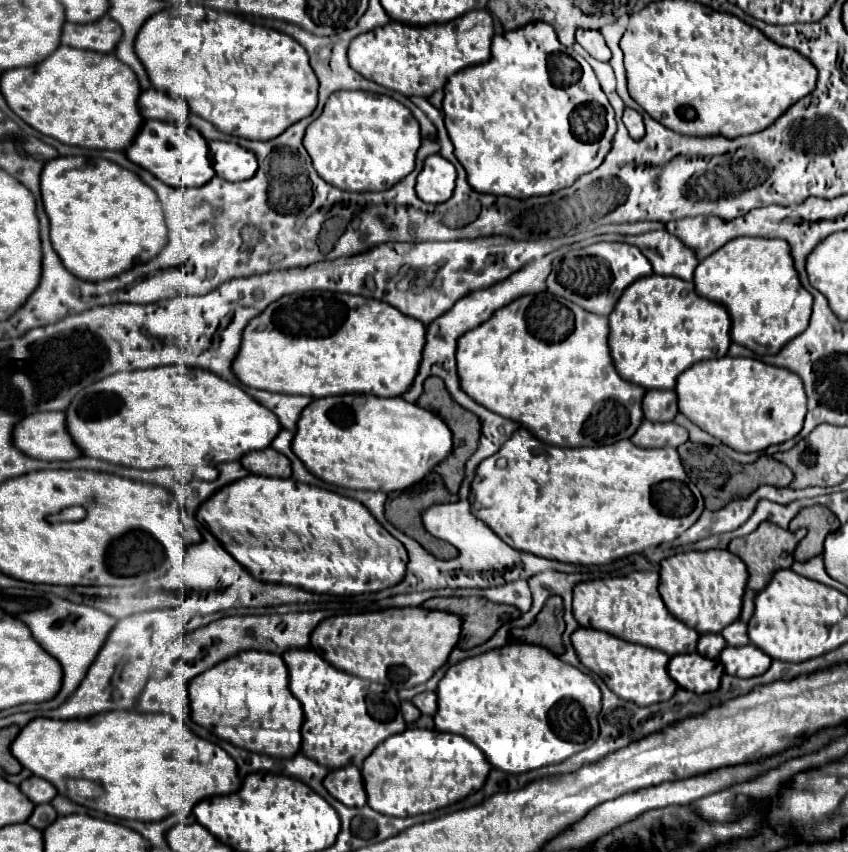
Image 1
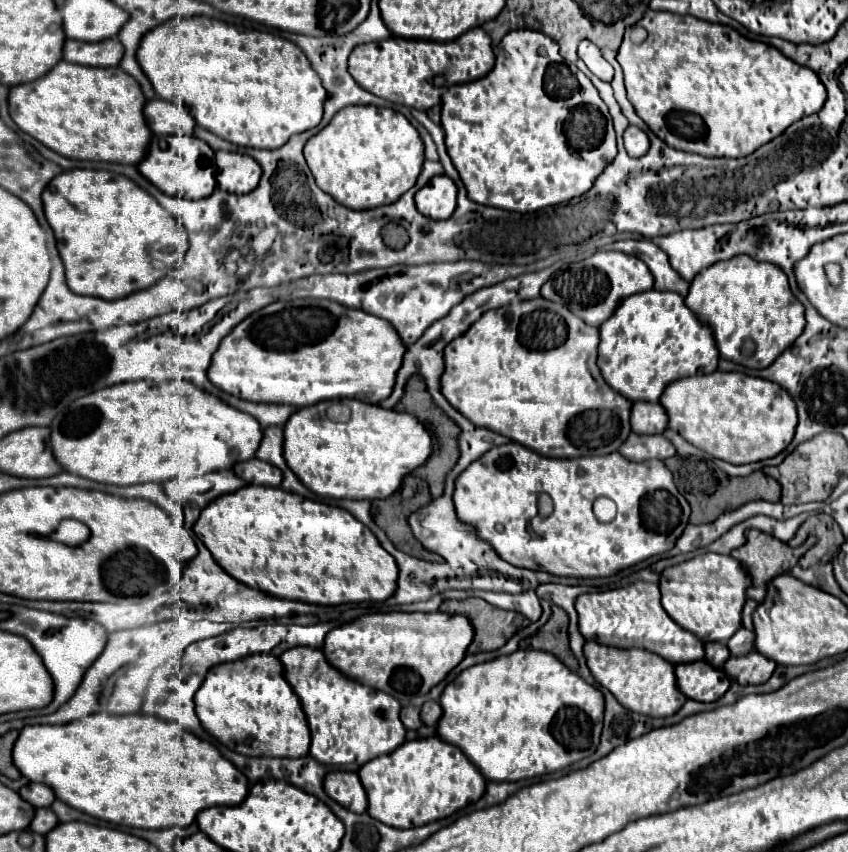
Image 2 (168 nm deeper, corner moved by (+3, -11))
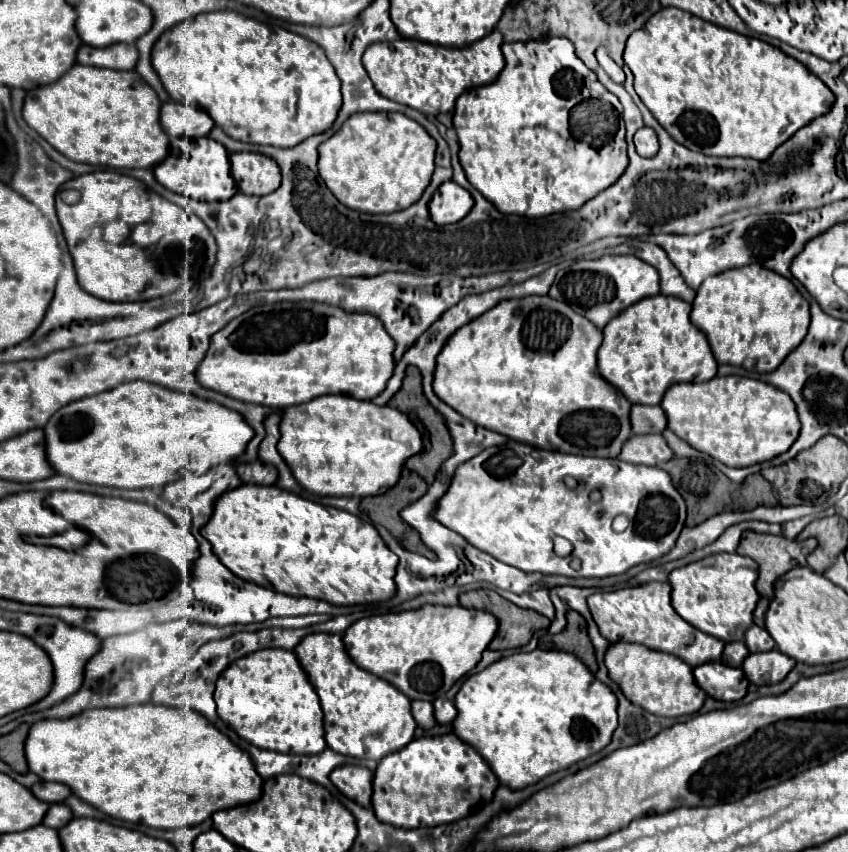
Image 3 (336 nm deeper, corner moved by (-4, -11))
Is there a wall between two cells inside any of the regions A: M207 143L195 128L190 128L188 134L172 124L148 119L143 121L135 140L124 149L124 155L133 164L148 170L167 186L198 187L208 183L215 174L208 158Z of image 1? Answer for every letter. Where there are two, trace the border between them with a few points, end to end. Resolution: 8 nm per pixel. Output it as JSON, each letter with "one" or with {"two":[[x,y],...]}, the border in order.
{"A":"one"}

